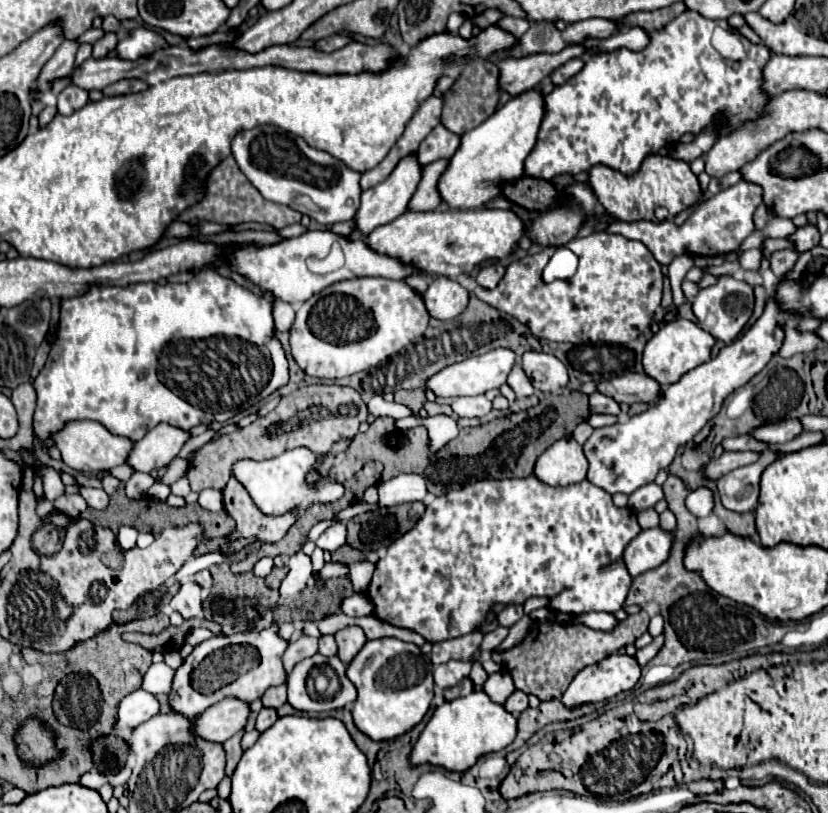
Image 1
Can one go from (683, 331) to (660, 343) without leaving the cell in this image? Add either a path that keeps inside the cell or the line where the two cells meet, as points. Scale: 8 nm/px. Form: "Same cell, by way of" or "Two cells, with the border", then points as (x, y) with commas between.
Same cell, by way of (671, 334)

